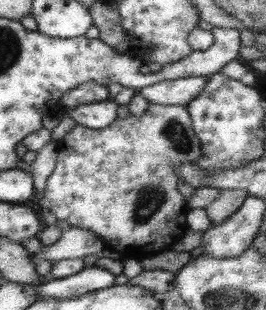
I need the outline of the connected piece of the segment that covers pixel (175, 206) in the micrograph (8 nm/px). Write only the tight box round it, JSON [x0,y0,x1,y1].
[38,104,200,260]

